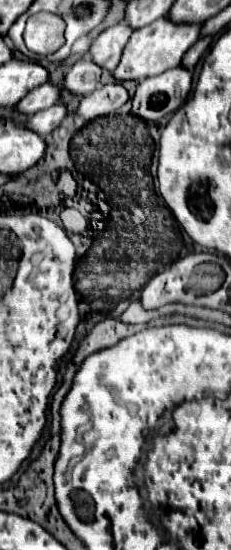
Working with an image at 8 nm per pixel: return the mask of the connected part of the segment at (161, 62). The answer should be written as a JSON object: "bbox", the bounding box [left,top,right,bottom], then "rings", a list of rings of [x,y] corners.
{"bbox":[112,18,200,82],"rings":[[[160,18],[140,30],[134,30],[128,44],[124,46],[124,54],[122,60],[118,64],[118,68],[112,72],[112,76],[118,82],[124,80],[144,80],[150,76],[158,76],[164,70],[176,68],[182,62],[182,56],[186,54],[186,50],[198,40],[200,34],[200,26],[184,26],[184,24],[172,24],[166,18]]]}

